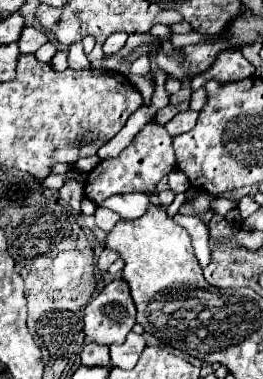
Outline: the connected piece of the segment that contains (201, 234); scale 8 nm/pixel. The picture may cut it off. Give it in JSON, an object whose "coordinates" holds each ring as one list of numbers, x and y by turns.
{"coordinates":[[176,214,173,220,184,227,193,240,193,248,199,264,207,268,211,262,211,252,209,249,209,230,208,225,195,216]]}

